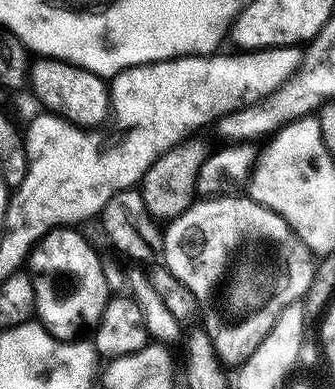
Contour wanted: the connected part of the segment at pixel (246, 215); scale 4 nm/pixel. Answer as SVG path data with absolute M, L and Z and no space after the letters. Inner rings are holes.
M226 196L223 198L207 198L204 200L194 201L192 206L187 208L187 212L183 212L179 217L172 219L164 227L163 233L165 235L166 251L171 252L177 257L177 263L171 266L177 279L187 288L191 288L191 292L196 295L200 305L205 306L209 311L205 314L205 322L203 328L207 333L212 335L214 348L217 350L217 355L226 367L237 368L241 363L245 362L255 348L262 344L263 338L271 331L272 326L279 318L280 313L283 312L288 305L295 305L302 301L305 293L313 286L313 262L315 262L315 255L305 247L303 240L297 238L297 233L287 225L278 214L271 212L267 207L260 206L248 196Z

